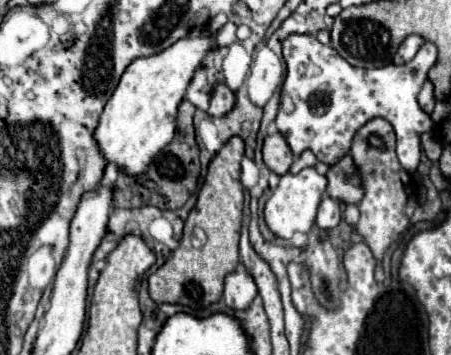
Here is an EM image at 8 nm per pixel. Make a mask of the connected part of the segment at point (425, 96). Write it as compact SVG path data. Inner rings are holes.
M429 80L423 84L423 88L421 88L421 92L419 92L417 99L419 105L425 112L427 112L427 114L433 112L435 96L433 96L433 84L431 84Z

